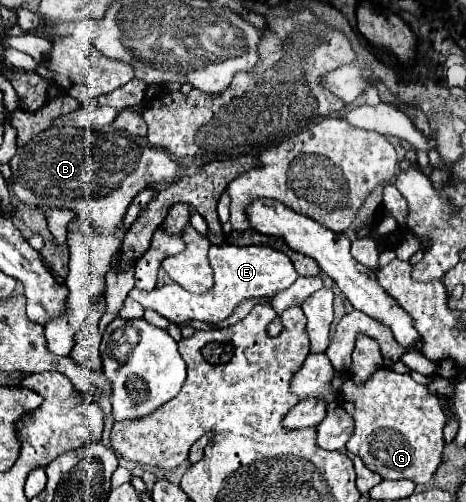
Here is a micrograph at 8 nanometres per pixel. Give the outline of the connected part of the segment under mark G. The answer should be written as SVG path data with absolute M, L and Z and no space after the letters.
M381 367L367 383L359 387L347 379L339 393L339 405L355 419L355 435L349 439L347 451L359 455L373 473L379 473L383 479L411 479L415 483L431 481L441 463L441 451L445 447L443 427L447 417L441 407L441 399L429 393L425 385L415 383L411 375L401 375L393 369Z

